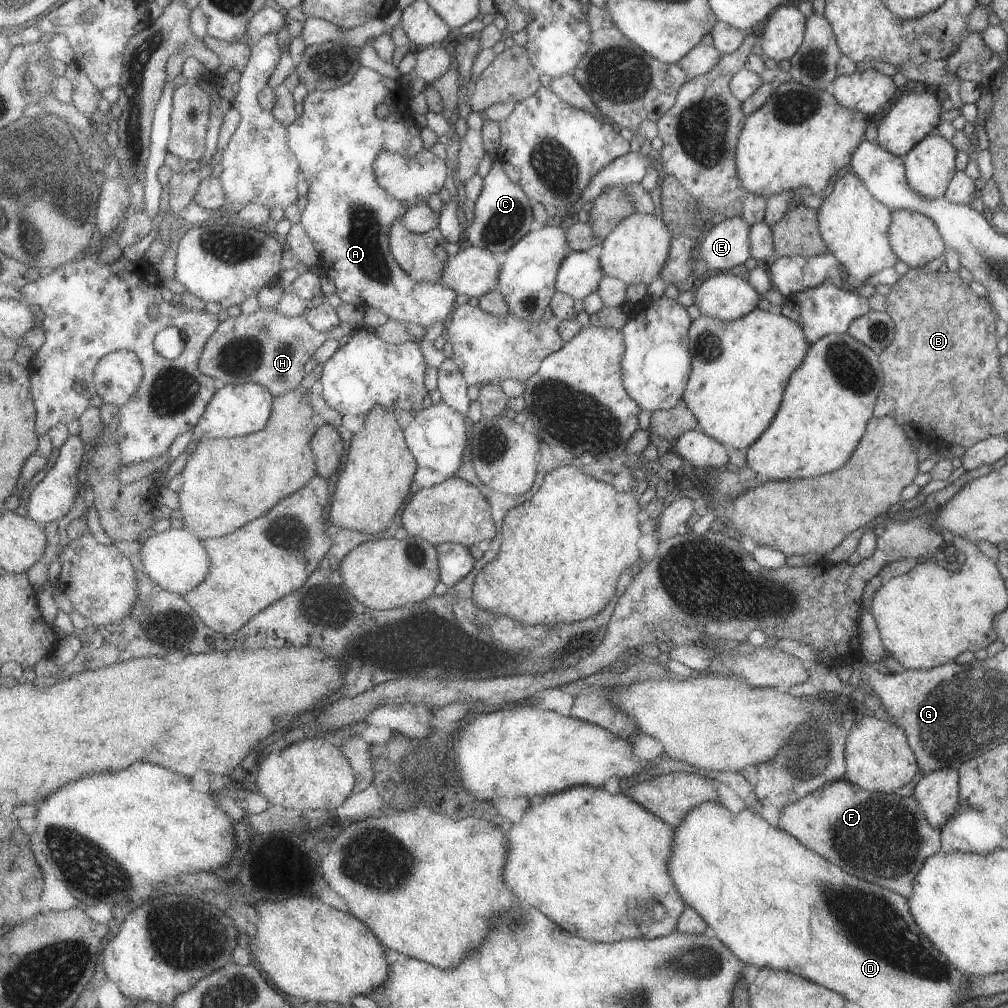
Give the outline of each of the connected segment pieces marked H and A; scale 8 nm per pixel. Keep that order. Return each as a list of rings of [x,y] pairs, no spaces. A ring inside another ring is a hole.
[[[261,308],[253,314],[242,313],[238,317],[228,317],[221,322],[220,327],[207,341],[205,350],[199,355],[198,367],[201,372],[215,378],[222,385],[258,383],[269,388],[273,392],[273,396],[279,397],[302,387],[301,382],[307,375],[305,364],[313,358],[317,348],[323,346],[323,342],[332,338],[343,338],[347,334],[351,335],[355,328],[357,328],[355,325],[341,321],[327,332],[321,332],[309,322],[306,315],[290,317],[280,312],[272,312],[271,309],[266,311]]]
[[[361,67],[355,78],[348,84],[338,89],[331,89],[328,91],[316,90],[308,92],[307,97],[303,101],[303,112],[302,115],[288,128],[288,141],[292,151],[297,155],[300,160],[300,170],[302,178],[305,179],[309,186],[307,193],[308,204],[301,212],[301,223],[305,227],[305,230],[312,236],[312,239],[318,243],[321,251],[321,268],[324,274],[329,276],[336,286],[336,294],[346,303],[352,303],[357,307],[374,307],[375,309],[383,311],[389,318],[398,321],[404,321],[405,324],[418,324],[422,328],[428,328],[430,324],[435,324],[437,321],[449,322],[450,316],[454,309],[458,307],[457,296],[458,293],[449,286],[439,283],[417,283],[413,280],[412,276],[409,276],[408,272],[397,262],[392,248],[390,247],[390,232],[392,226],[396,223],[397,219],[401,219],[404,214],[409,210],[407,204],[402,200],[395,198],[385,190],[377,180],[376,170],[374,167],[375,159],[379,156],[380,152],[391,151],[394,154],[405,155],[406,157],[412,157],[413,155],[419,154],[424,149],[424,138],[422,136],[421,128],[415,124],[413,119],[413,112],[411,106],[409,106],[408,88],[402,83],[401,79],[393,79],[384,77],[379,72],[372,70],[368,67]],[[385,103],[390,111],[390,115],[384,119],[379,118],[375,114],[377,110],[377,104]]]

